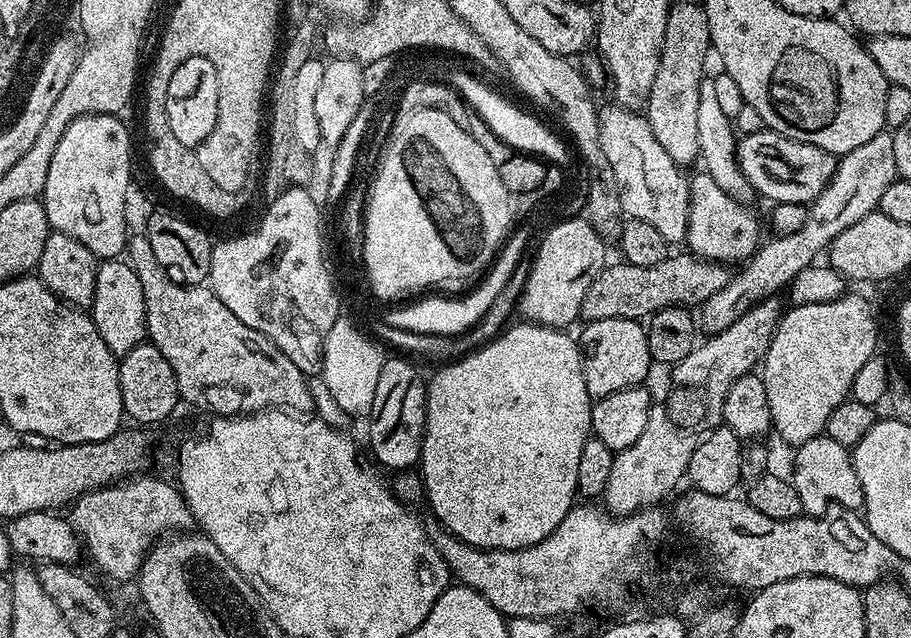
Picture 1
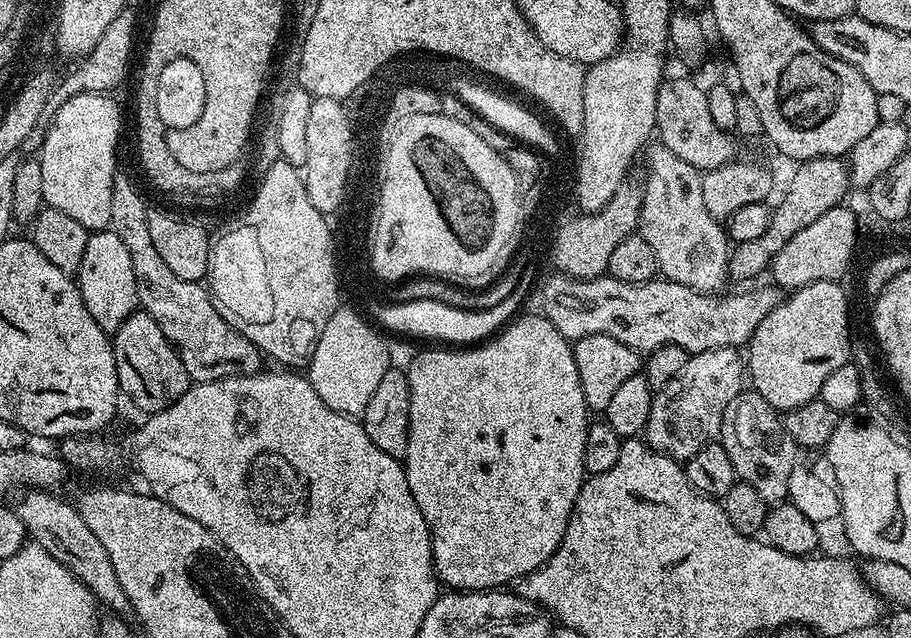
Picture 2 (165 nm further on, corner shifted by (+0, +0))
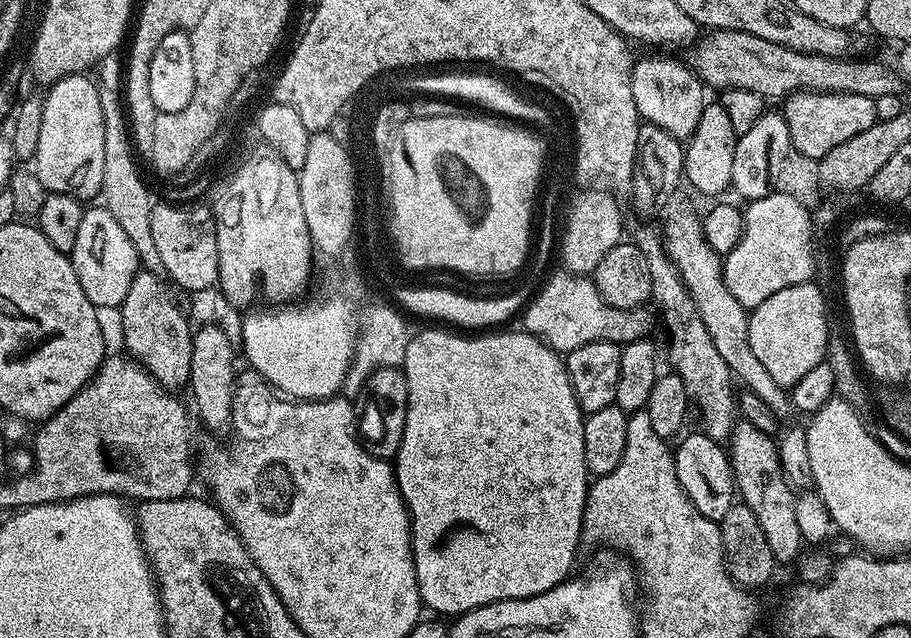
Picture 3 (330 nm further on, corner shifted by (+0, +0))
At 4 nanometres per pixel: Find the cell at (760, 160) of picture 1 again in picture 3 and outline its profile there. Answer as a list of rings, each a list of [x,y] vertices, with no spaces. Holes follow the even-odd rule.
[[[644,56],[632,66],[630,90],[634,90],[634,106],[638,106],[641,121],[662,126],[666,134],[674,134],[681,142],[687,142],[702,118],[706,103],[706,85],[687,63],[672,56]]]

